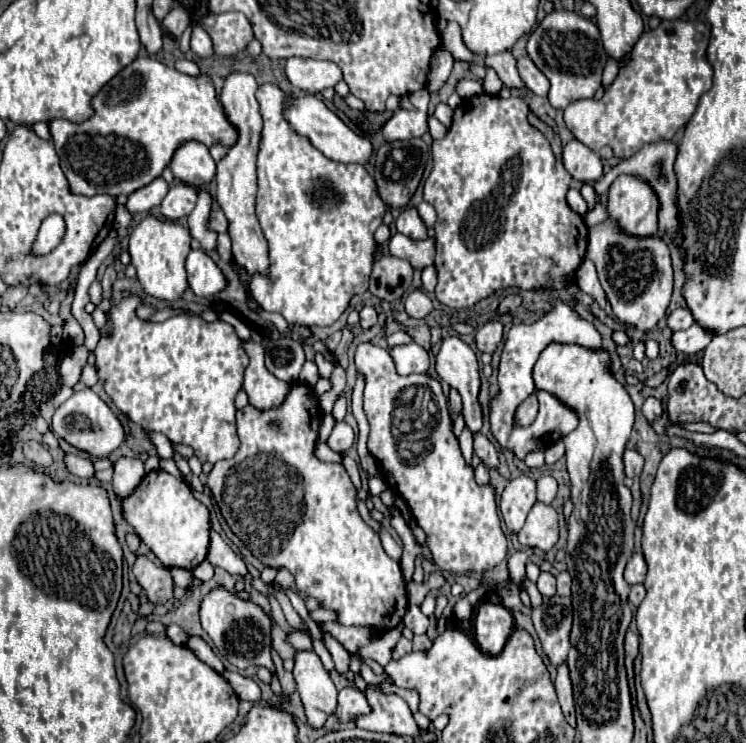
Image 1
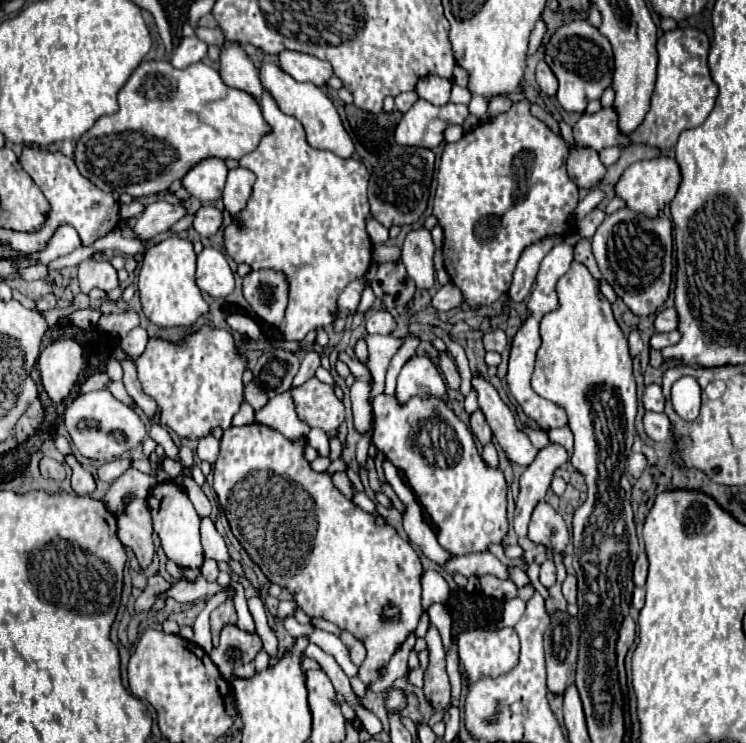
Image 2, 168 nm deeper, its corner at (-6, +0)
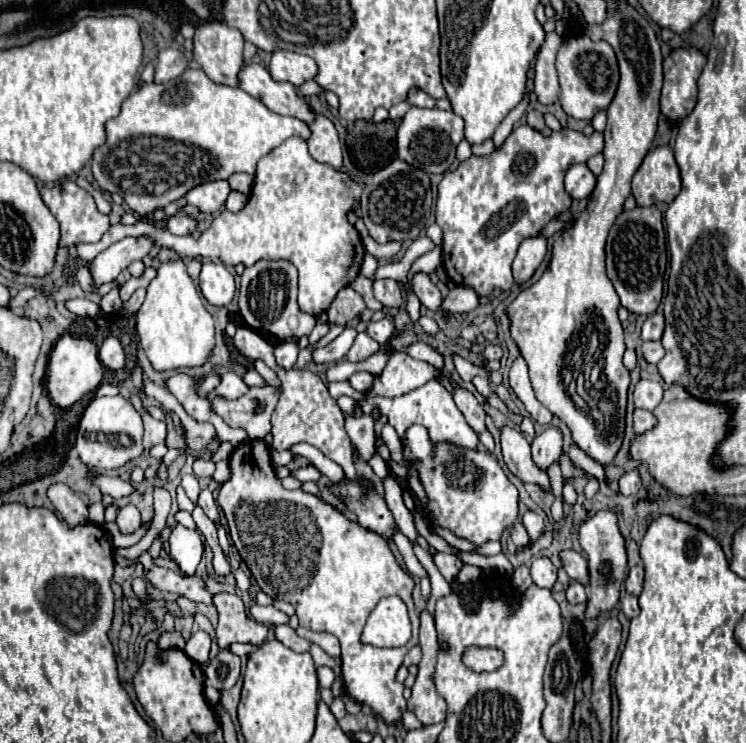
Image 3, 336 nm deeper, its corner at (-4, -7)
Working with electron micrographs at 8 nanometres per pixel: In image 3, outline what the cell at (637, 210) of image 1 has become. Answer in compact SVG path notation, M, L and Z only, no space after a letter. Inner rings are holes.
M669 146L649 152L633 176L633 196L639 208L653 204L669 204L681 190L679 166Z

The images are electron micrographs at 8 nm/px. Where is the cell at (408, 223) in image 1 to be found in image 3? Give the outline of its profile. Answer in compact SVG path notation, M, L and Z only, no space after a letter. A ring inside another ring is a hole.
M425 272L413 274L411 284L413 284L415 296L421 300L423 306L427 306L429 310L439 310L441 308L441 292Z

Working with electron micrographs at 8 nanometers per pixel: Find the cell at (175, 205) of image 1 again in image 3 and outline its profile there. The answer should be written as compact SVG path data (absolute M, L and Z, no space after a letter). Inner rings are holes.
M149 236L139 238L123 238L109 246L105 252L97 254L91 262L93 278L97 278L97 286L115 280L121 270L125 270L133 260L143 260L155 246L155 240Z

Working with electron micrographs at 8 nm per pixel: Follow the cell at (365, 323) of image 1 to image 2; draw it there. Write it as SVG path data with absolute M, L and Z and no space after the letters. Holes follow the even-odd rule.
M375 311L367 317L367 333L389 335L395 329L395 317L389 311Z

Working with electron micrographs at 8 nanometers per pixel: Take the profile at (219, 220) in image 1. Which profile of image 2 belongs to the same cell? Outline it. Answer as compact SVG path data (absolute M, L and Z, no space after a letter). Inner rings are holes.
M203 205L193 219L193 229L201 235L201 237L211 237L219 231L223 223L223 215L219 209L215 209L213 205Z

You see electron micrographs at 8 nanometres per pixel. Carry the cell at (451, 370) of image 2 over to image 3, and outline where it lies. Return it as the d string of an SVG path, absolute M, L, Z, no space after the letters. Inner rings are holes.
M415 342L415 344L411 344L411 346L407 348L407 352L409 352L413 358L423 360L423 362L435 366L435 368L441 368L441 370L443 370L443 366L445 366L443 354L439 354L433 346L429 346L429 344L425 344L425 342Z

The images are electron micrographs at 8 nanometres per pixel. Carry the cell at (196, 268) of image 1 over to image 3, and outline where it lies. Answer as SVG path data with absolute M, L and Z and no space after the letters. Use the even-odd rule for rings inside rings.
M205 260L199 274L199 288L209 304L227 306L235 294L233 276L227 272L225 264Z

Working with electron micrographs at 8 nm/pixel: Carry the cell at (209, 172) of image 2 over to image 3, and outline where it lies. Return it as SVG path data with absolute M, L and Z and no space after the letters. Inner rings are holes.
M213 180L205 182L201 186L195 186L187 192L187 202L197 206L203 214L215 214L227 200L229 194L229 182L227 180Z

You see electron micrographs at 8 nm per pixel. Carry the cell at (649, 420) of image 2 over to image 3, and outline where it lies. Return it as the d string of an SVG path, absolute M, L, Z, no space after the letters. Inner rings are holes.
M635 410L633 426L635 426L635 434L645 434L645 432L649 432L649 430L653 430L657 426L657 418L655 418L653 412Z

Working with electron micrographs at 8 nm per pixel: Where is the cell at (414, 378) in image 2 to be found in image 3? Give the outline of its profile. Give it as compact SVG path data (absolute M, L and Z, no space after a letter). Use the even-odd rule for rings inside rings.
M429 380L427 384L423 384L421 388L415 388L413 392L407 392L403 396L397 398L375 398L375 402L371 402L371 396L365 394L365 402L359 404L359 408L369 414L373 406L379 406L381 414L389 418L389 424L397 430L397 434L401 436L405 432L405 428L409 428L411 424L423 424L429 430L429 436L439 442L453 442L457 446L465 446L465 448L475 448L479 444L479 436L471 430L471 426L465 422L461 410L455 406L453 396L437 382L437 380Z

